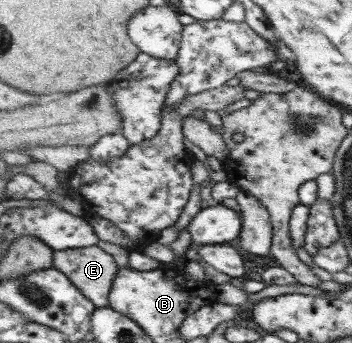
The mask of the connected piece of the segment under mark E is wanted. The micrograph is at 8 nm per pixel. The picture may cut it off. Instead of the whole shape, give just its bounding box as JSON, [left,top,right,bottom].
[53,245,121,307]

